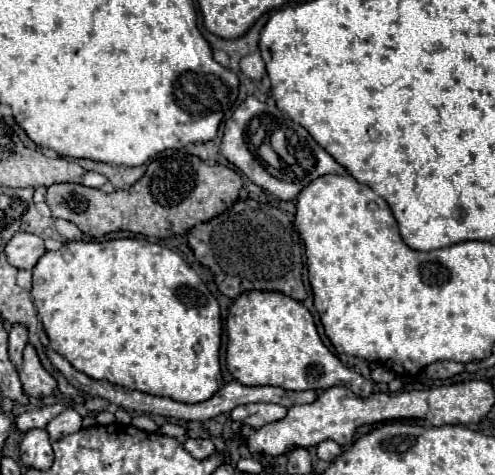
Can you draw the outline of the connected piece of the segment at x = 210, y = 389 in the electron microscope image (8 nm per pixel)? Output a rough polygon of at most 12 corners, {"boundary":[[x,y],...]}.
{"boundary":[[148,240],[34,266],[50,346],[176,402],[224,384],[218,300]]}

